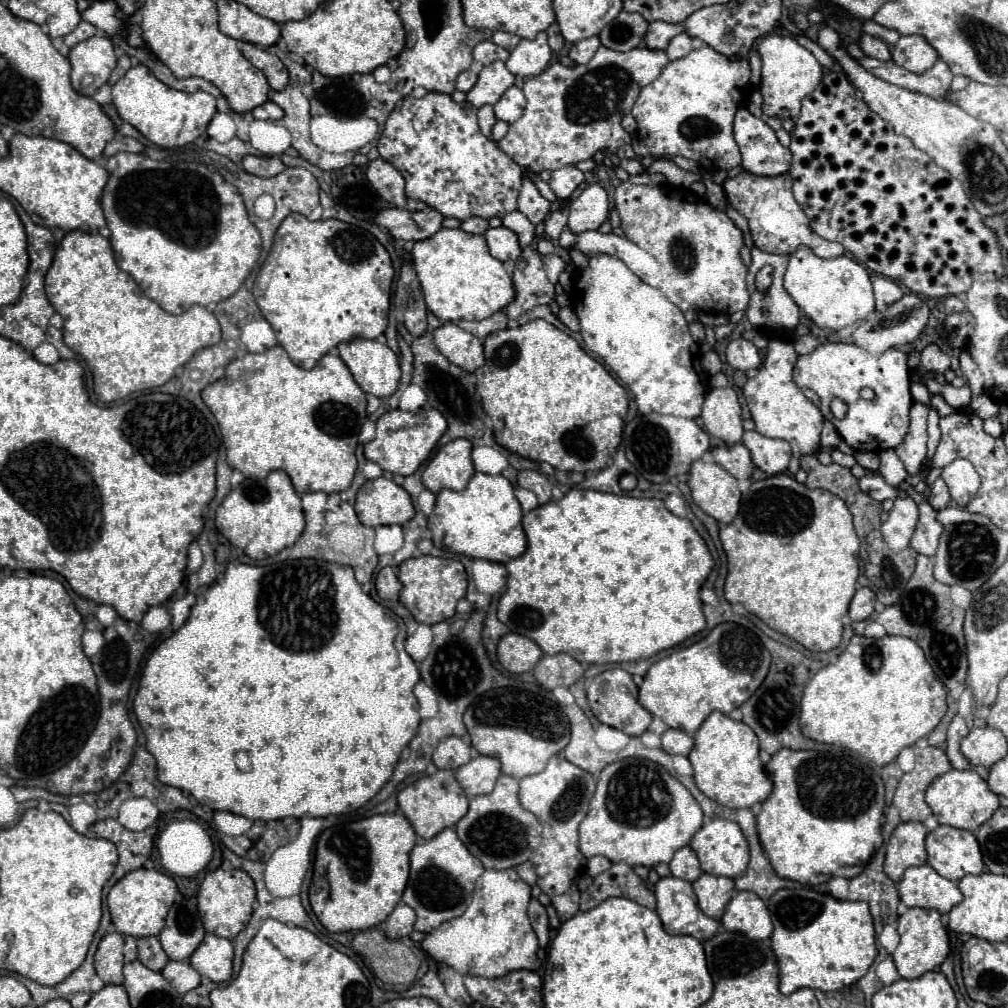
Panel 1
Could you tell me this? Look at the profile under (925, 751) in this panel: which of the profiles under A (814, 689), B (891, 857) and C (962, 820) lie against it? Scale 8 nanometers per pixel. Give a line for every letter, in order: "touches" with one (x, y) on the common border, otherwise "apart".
A: touches (916, 740)
B: touches (898, 824)
C: touches (928, 785)

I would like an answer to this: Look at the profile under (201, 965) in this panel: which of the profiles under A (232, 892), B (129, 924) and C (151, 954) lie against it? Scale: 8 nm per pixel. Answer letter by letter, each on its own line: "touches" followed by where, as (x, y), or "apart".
A: touches (219, 936)
B: apart
C: apart

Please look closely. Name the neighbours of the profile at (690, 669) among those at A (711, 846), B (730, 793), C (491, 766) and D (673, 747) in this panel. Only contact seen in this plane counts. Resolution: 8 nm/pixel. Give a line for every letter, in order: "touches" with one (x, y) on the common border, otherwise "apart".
A: apart
B: touches (707, 716)
C: apart
D: touches (679, 730)

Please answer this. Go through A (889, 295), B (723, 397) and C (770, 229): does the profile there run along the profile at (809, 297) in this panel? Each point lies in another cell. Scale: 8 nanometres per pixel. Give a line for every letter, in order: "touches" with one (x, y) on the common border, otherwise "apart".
A: touches (873, 295)
B: apart
C: touches (816, 254)

